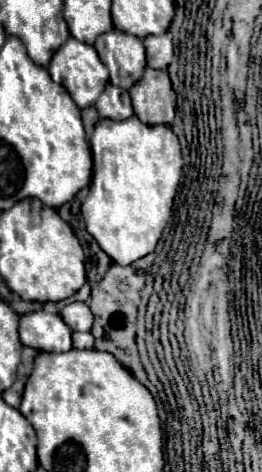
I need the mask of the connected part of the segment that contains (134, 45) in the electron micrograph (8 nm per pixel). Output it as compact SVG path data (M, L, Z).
M108 31L94 43L98 57L108 67L108 84L130 89L144 73L146 53L142 41L122 31Z

